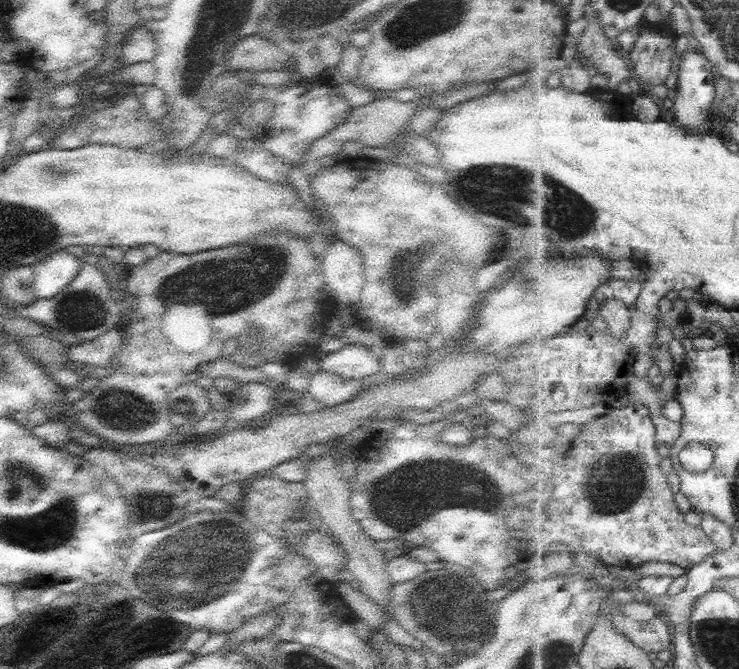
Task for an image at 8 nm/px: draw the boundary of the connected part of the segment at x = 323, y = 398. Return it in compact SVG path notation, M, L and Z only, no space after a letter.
M319 370L308 380L305 395L326 407L332 407L355 398L363 390L363 381L346 379L332 372Z

